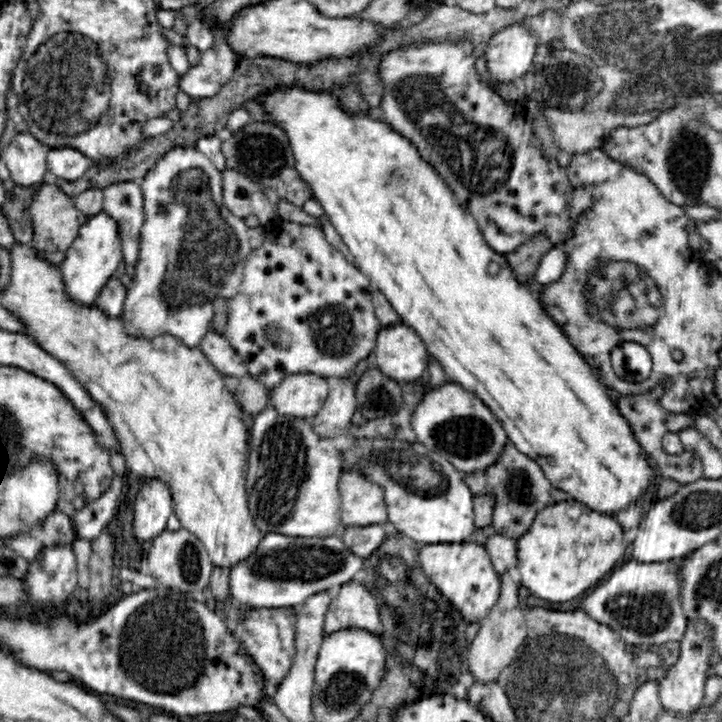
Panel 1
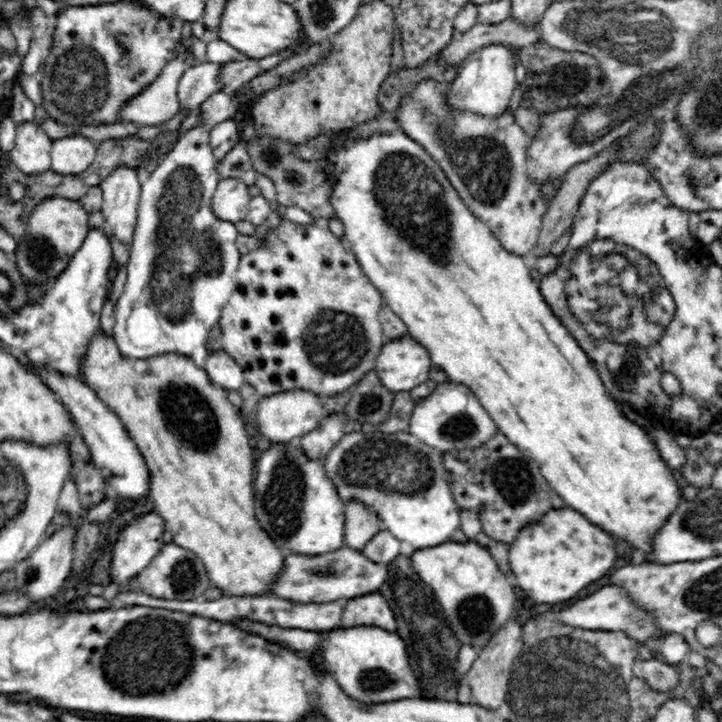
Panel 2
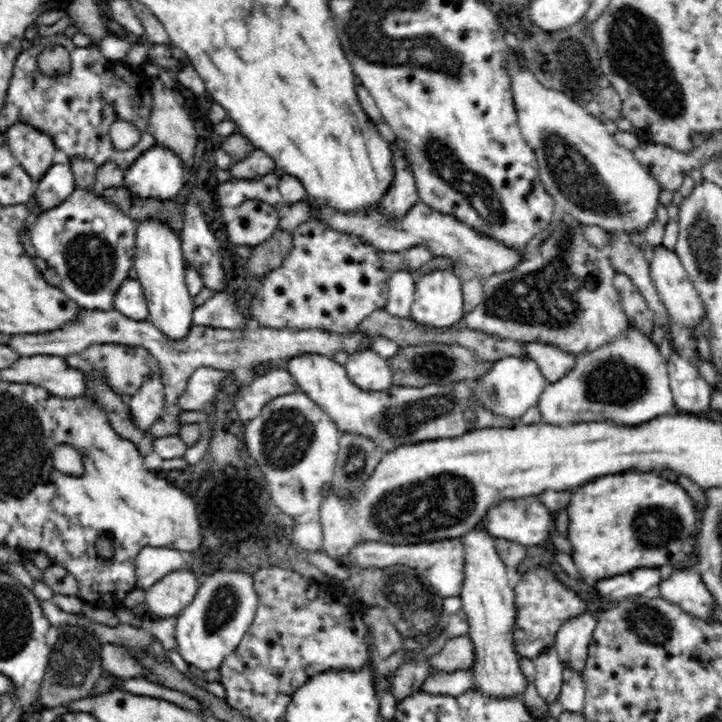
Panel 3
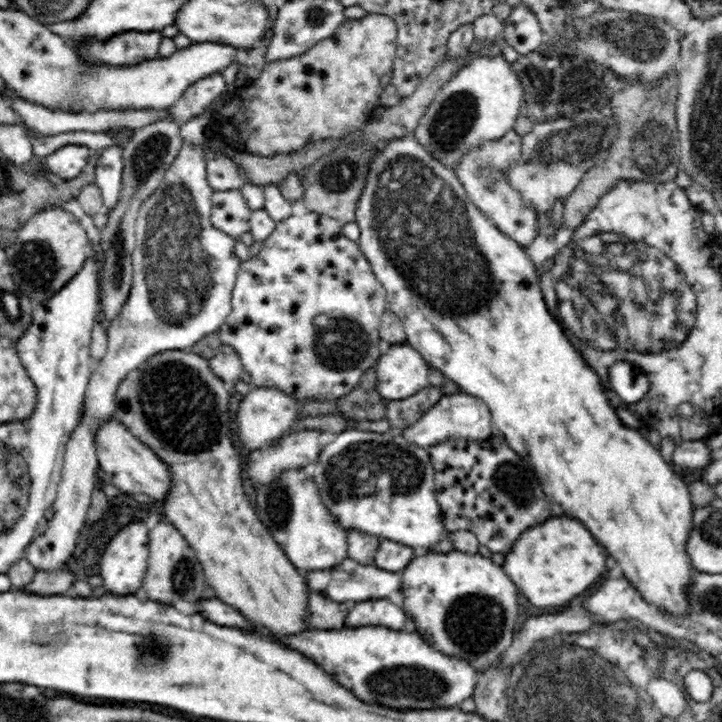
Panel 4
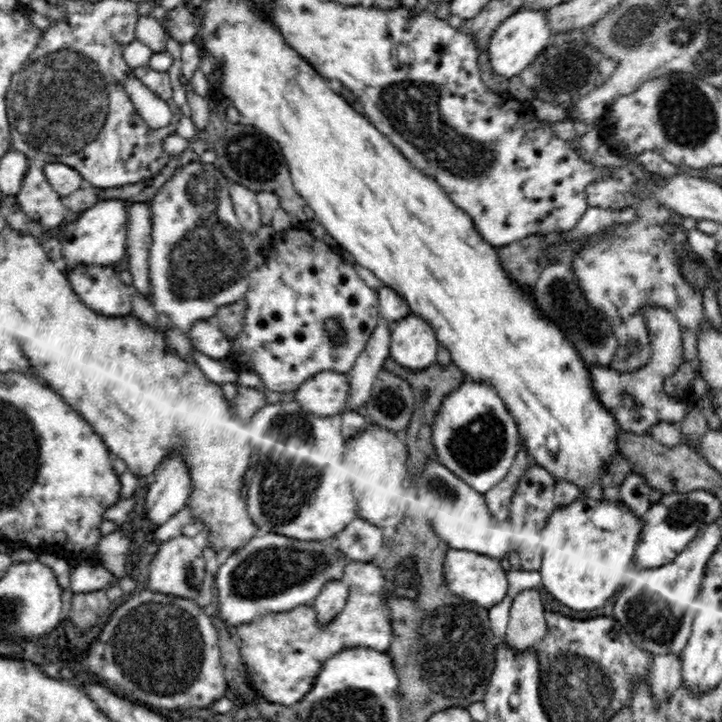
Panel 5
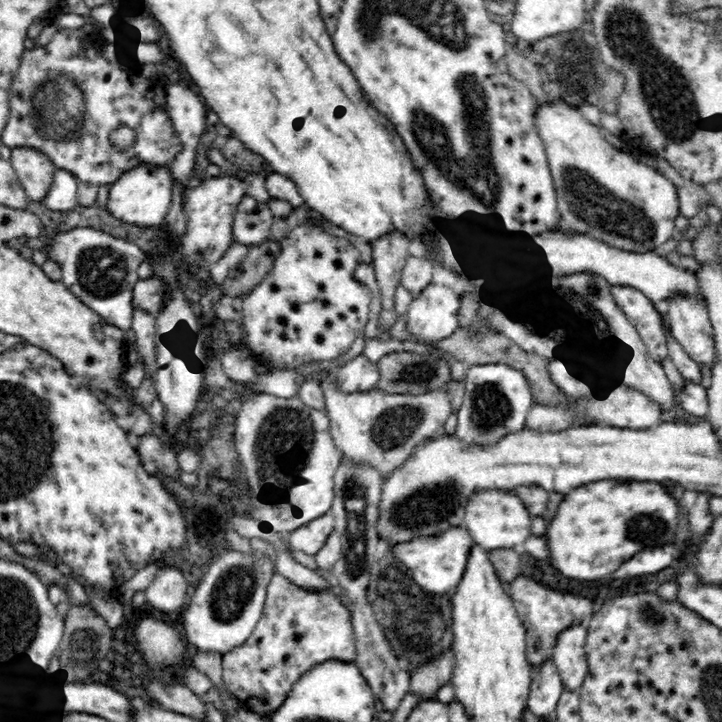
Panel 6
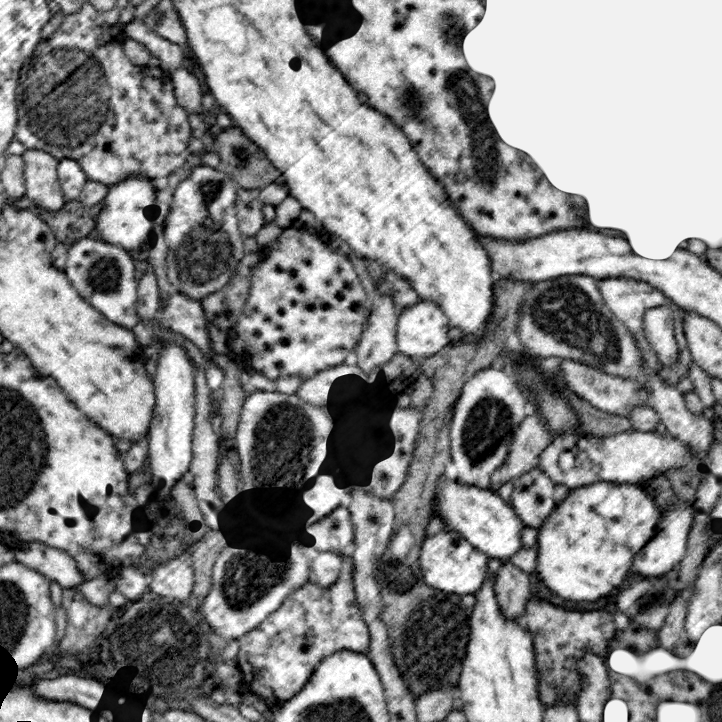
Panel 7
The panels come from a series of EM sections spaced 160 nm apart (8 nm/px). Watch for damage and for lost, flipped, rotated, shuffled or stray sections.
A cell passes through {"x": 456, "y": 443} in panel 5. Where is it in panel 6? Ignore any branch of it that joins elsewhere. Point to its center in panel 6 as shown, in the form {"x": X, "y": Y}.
{"x": 497, "y": 397}

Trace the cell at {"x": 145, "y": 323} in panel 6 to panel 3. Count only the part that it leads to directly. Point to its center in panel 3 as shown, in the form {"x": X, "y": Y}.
{"x": 145, "y": 410}

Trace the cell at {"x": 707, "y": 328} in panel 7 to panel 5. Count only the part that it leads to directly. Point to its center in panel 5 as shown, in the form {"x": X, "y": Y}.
{"x": 721, "y": 366}

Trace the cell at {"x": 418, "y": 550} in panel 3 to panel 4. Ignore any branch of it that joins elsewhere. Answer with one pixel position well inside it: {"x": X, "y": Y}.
{"x": 465, "y": 606}

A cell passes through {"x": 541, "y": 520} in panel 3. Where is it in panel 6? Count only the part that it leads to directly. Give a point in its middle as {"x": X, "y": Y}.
{"x": 498, "y": 520}

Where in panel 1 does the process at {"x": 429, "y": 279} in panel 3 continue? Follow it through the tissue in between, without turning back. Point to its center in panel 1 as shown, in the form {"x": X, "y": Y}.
{"x": 401, "y": 353}

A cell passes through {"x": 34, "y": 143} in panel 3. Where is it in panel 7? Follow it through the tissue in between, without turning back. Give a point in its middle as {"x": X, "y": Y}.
{"x": 43, "y": 186}

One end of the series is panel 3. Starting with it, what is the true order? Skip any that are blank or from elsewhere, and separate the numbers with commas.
3, 6, 7, 5, 1, 2, 4

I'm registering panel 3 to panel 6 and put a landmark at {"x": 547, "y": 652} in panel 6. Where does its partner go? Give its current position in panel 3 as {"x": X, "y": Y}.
{"x": 557, "y": 663}

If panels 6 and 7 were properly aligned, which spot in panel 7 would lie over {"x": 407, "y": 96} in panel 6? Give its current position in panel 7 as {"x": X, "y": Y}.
{"x": 410, "y": 101}

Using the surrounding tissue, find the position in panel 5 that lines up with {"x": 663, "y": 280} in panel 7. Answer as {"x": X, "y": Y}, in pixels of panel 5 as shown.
{"x": 660, "y": 262}

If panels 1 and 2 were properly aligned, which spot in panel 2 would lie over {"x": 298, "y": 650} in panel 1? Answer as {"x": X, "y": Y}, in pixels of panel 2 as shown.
{"x": 311, "y": 653}

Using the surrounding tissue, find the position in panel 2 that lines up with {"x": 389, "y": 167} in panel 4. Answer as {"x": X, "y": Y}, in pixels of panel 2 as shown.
{"x": 388, "y": 169}

